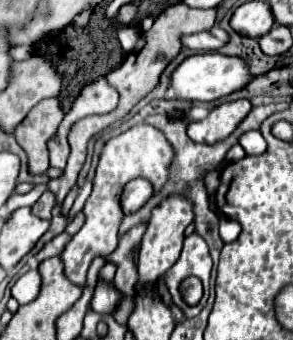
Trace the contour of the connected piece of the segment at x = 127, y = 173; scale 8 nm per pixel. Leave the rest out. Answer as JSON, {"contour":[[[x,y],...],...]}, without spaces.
{"contour":[[[149,123],[133,125],[125,133],[111,137],[105,143],[99,155],[99,165],[95,169],[93,191],[82,210],[87,221],[79,229],[79,233],[75,233],[71,241],[63,247],[63,251],[59,253],[59,259],[63,261],[63,267],[65,267],[65,275],[73,283],[84,287],[91,259],[97,256],[106,257],[118,246],[118,230],[124,217],[120,198],[125,183],[137,177],[145,177],[149,183],[167,183],[173,159],[175,159],[173,145],[157,127]]]}

